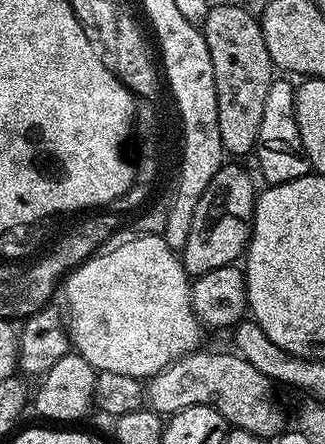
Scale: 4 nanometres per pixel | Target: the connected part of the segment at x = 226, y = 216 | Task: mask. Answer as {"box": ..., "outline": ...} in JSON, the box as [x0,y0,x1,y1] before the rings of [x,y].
{"box":[182,166,258,276],"outline":[[[221,166],[217,170],[214,181],[210,181],[206,193],[202,193],[198,201],[198,209],[194,209],[190,237],[182,252],[184,269],[189,276],[233,266],[247,252],[248,240],[252,237],[257,194],[258,187],[252,184],[251,177],[242,168]]]}

